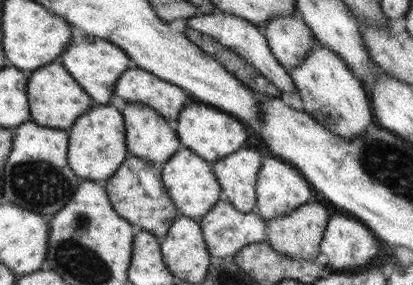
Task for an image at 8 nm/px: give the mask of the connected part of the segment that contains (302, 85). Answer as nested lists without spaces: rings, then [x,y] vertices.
[[[316,42],[308,58],[291,72],[291,76],[303,99],[304,111],[315,120],[319,120],[337,137],[343,140],[356,139],[373,124],[372,104],[367,100],[362,82],[355,78],[336,52],[323,48]]]

